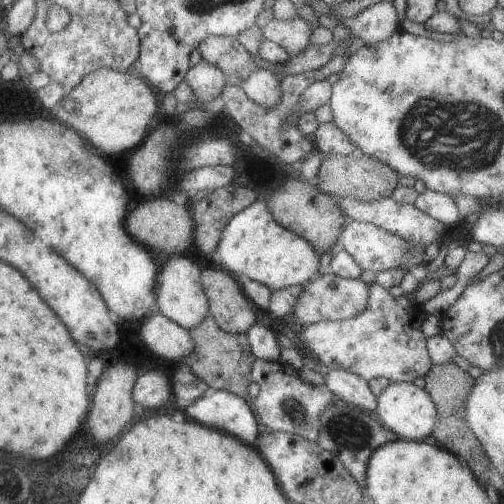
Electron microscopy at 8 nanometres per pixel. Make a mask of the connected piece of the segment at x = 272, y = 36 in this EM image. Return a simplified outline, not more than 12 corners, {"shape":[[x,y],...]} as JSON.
{"shape":[[302,17],[272,19],[261,29],[266,39],[291,57],[310,44],[313,30]]}

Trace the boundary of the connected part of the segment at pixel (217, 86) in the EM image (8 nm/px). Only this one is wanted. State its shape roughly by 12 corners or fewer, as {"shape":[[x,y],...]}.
{"shape":[[203,60],[184,79],[193,101],[210,102],[223,93],[225,78]]}

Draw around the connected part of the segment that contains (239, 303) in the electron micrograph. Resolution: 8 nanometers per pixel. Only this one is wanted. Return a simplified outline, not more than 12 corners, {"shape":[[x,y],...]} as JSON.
{"shape":[[232,274],[201,275],[211,315],[224,332],[256,324],[254,302]]}

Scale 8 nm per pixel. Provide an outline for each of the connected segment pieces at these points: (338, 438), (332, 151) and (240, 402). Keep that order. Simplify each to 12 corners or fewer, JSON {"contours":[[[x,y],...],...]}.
{"contours":[[[338,400],[317,442],[364,488],[370,455],[399,436]],[[332,121],[320,123],[312,138],[325,155],[358,153]],[[225,390],[183,412],[200,424],[258,446],[250,399]]]}

